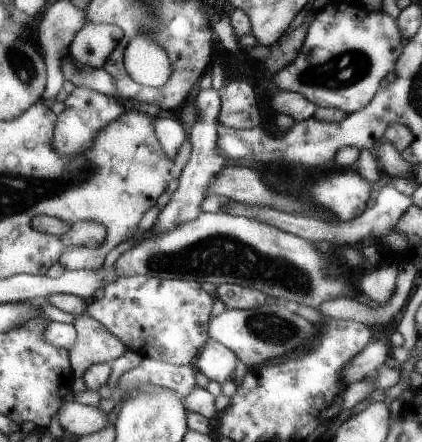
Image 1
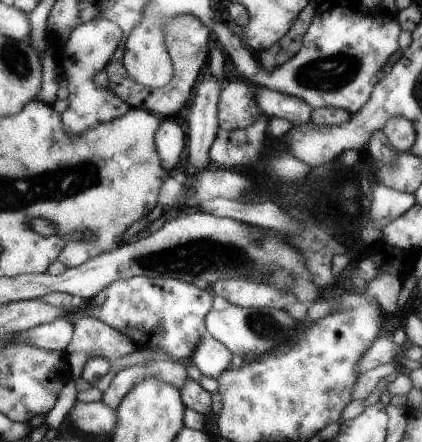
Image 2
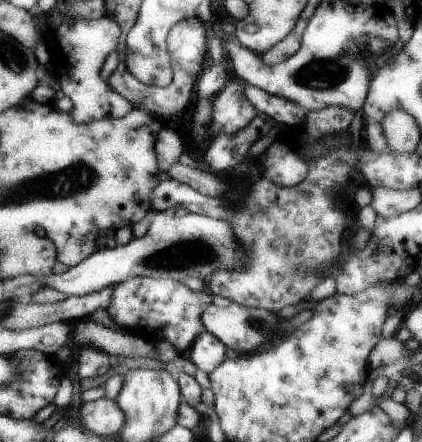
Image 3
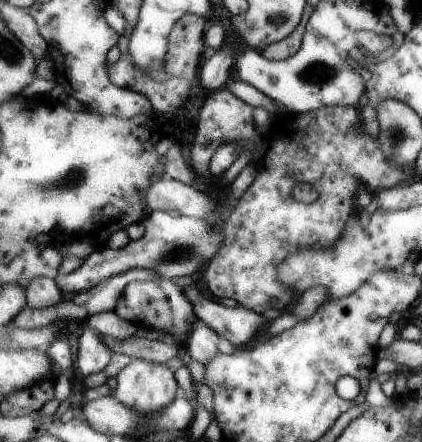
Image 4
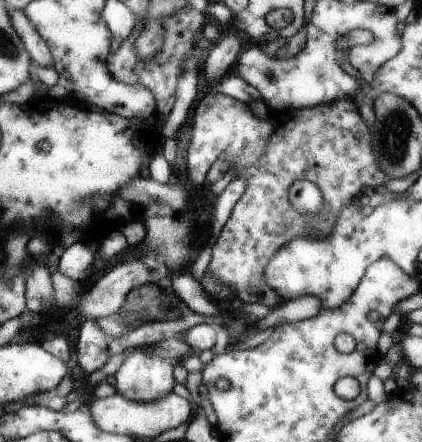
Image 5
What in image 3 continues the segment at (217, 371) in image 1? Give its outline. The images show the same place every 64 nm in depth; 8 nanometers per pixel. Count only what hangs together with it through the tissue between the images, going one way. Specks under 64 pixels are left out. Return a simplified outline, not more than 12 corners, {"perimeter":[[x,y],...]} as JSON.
{"perimeter":[[203,332],[187,358],[207,376],[225,360],[227,346]]}

